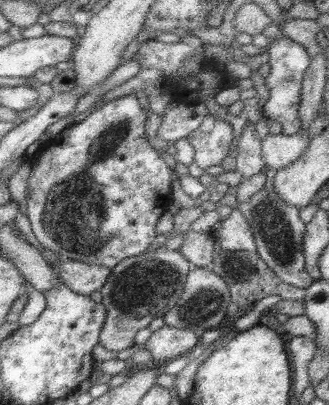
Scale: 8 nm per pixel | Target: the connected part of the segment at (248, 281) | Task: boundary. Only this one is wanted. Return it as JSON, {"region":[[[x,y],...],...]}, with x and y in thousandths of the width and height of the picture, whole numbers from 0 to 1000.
{"region":[[[687,617],[687,647],[678,649],[675,662],[681,684],[675,689],[690,696],[714,696],[717,691],[739,696],[729,706],[690,706],[699,743],[717,751],[723,763],[742,765],[818,728],[842,728],[851,741],[906,741],[906,746],[921,746],[927,716],[857,696],[833,677],[833,669],[787,635],[781,620],[733,617],[729,632],[717,632],[717,637],[693,635],[693,625],[693,617]]]}

